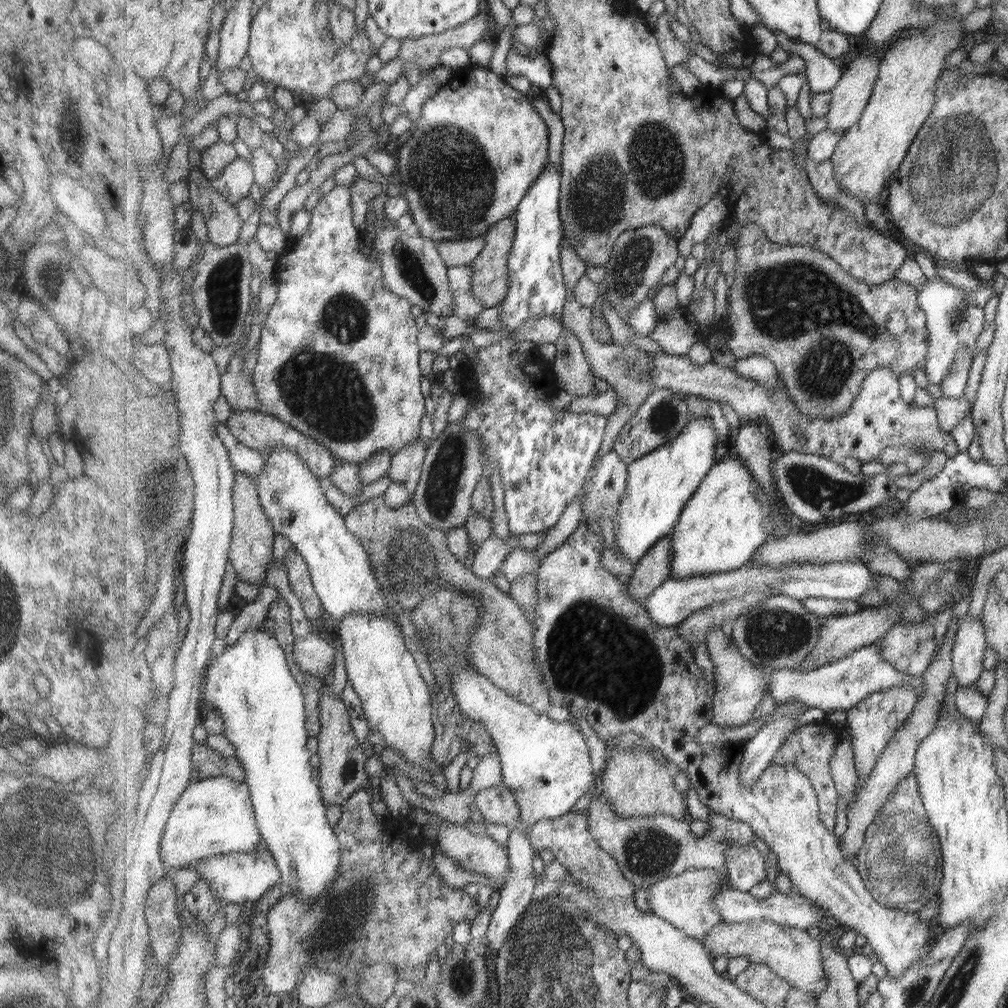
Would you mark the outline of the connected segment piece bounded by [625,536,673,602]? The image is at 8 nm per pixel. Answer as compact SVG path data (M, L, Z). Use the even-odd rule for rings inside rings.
M665 536L636 564L633 575L625 582L629 596L643 602L671 577L673 538Z

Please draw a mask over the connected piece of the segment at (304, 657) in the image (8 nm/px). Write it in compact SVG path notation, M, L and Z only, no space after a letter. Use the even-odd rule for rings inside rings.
M316 634L297 637L293 643L293 654L303 672L317 678L330 678L334 674L337 650L325 638Z

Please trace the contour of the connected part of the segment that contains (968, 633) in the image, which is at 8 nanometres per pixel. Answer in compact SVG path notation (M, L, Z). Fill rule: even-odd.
M964 617L957 630L955 647L953 647L953 676L961 688L976 686L979 676L985 670L987 630L983 618Z

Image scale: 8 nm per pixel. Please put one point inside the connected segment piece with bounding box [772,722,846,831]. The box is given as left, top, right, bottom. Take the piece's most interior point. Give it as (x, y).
(811, 748)

